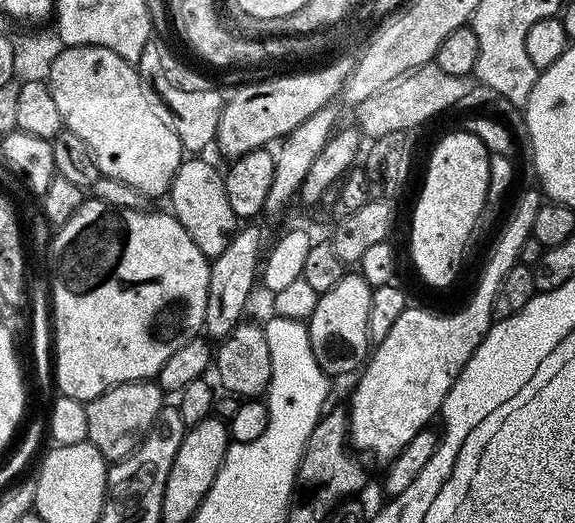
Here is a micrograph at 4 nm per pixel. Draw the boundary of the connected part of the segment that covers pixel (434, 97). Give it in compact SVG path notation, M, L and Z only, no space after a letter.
M433 65L417 67L415 71L407 71L406 74L388 81L388 85L382 86L377 93L372 93L372 97L357 104L356 126L370 141L397 131L409 133L413 127L428 122L433 115L442 115L449 107L464 102L473 87L476 87L476 83L469 75L452 77L452 73L444 73L444 69Z

